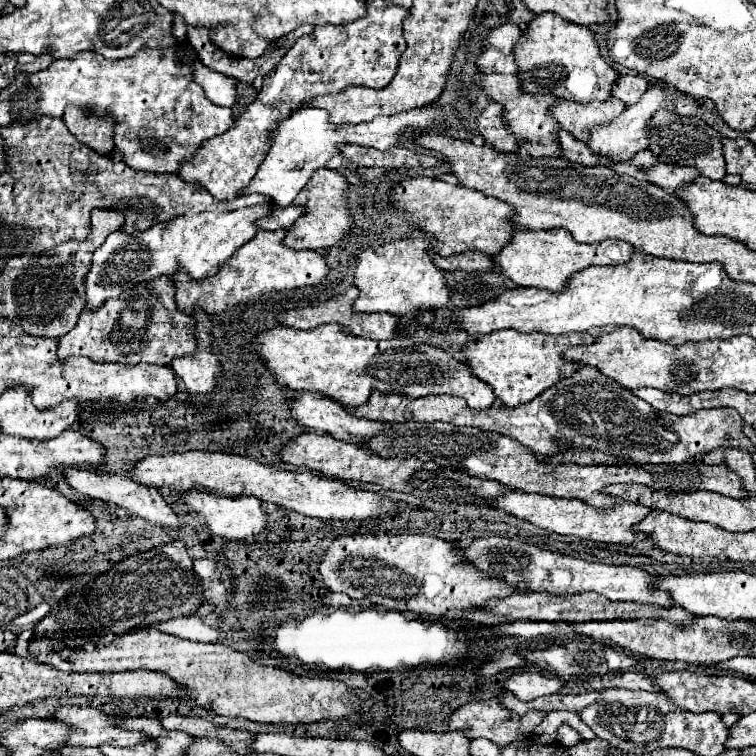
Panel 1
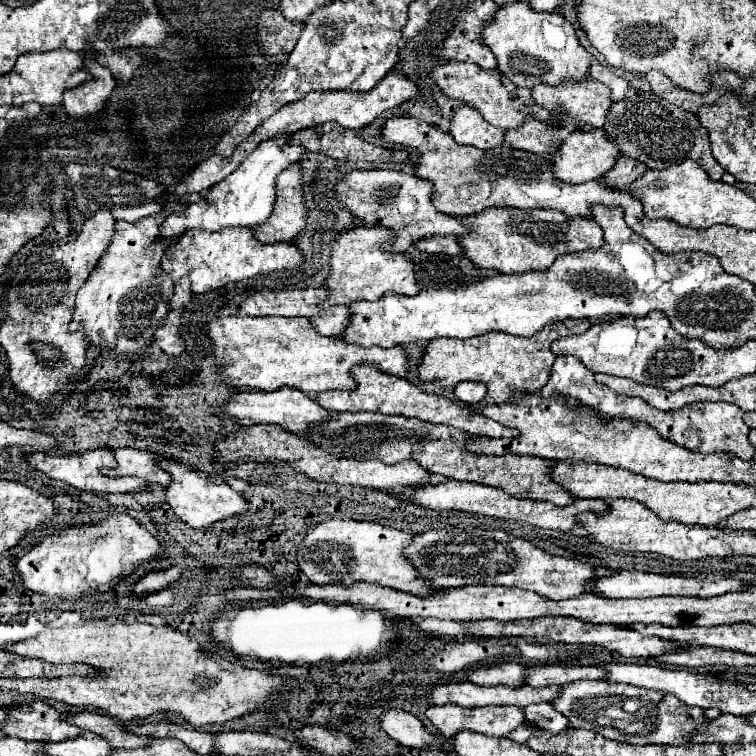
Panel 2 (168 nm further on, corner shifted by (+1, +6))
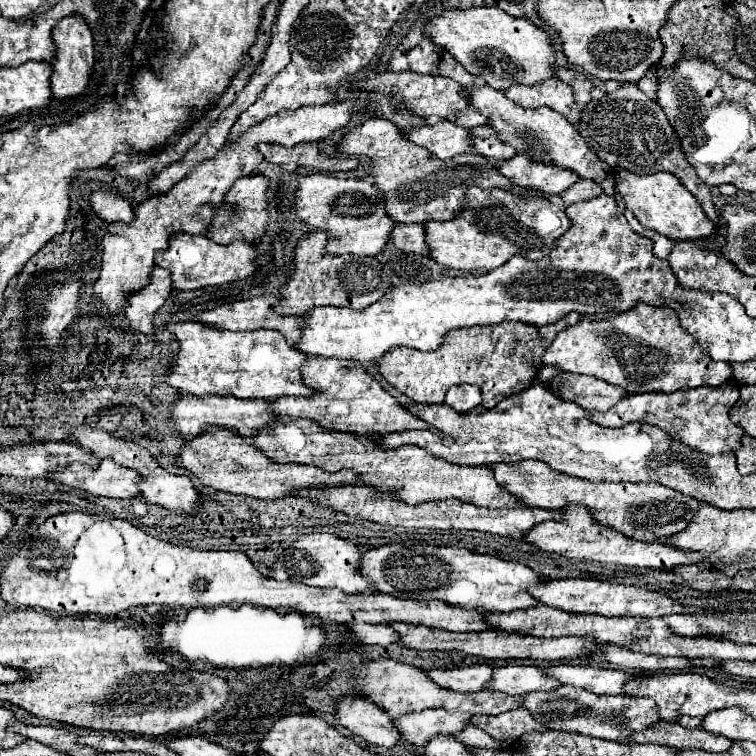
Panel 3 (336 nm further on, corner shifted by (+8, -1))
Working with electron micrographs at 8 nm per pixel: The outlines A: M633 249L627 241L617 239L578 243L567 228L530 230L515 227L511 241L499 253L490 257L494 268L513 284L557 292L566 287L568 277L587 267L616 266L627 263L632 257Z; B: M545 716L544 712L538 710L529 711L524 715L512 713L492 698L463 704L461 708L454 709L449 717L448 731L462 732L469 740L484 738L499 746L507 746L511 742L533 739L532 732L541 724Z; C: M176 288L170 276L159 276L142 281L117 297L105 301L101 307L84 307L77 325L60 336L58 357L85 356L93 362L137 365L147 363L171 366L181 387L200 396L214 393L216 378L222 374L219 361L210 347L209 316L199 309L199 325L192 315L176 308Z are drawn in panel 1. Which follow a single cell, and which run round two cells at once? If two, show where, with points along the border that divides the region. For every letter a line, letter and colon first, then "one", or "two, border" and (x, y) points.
A: one
B: one
C: two, border (194, 325), (193, 338), (195, 347), (193, 351), (175, 357), (169, 363), (170, 365)

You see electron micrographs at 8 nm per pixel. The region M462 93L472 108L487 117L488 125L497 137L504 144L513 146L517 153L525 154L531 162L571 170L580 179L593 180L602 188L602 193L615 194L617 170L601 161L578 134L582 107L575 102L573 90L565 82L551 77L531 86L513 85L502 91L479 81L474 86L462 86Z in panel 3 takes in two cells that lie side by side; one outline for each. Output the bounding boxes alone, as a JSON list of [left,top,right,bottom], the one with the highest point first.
[[504,77,580,127],[462,81,617,195]]

